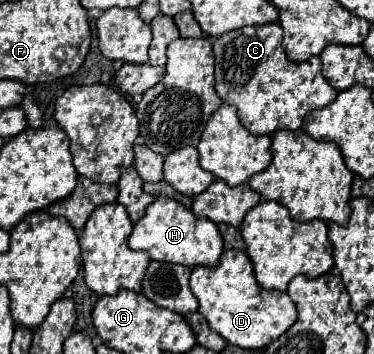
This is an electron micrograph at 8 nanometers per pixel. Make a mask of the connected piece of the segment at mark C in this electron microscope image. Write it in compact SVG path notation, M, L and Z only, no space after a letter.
M280 24L244 26L222 34L214 40L214 56L218 96L238 108L240 122L256 136L276 130L298 130L306 114L328 106L338 96L324 80L318 56L306 62L288 60L282 46Z

